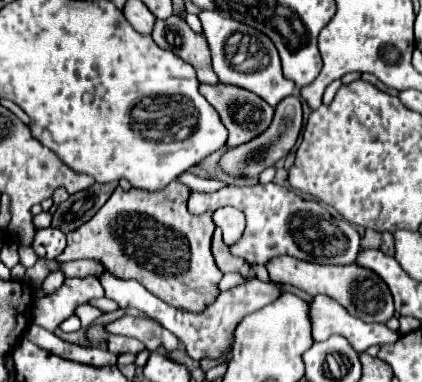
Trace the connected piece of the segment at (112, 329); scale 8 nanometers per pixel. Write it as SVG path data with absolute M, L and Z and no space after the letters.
M122 316L120 320L108 324L106 332L108 334L122 334L122 336L138 338L148 350L156 350L156 348L176 350L176 348L180 348L180 342L176 340L174 334L170 334L158 322L138 318L138 316Z

